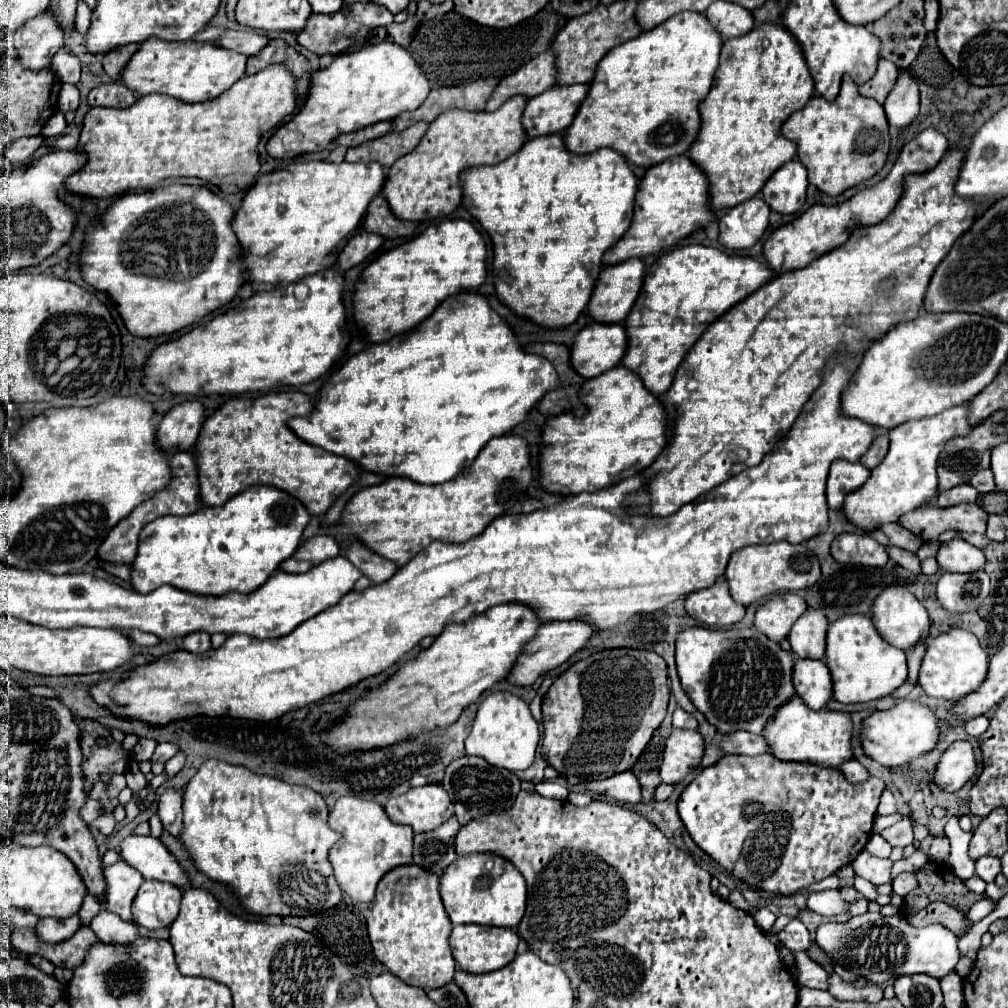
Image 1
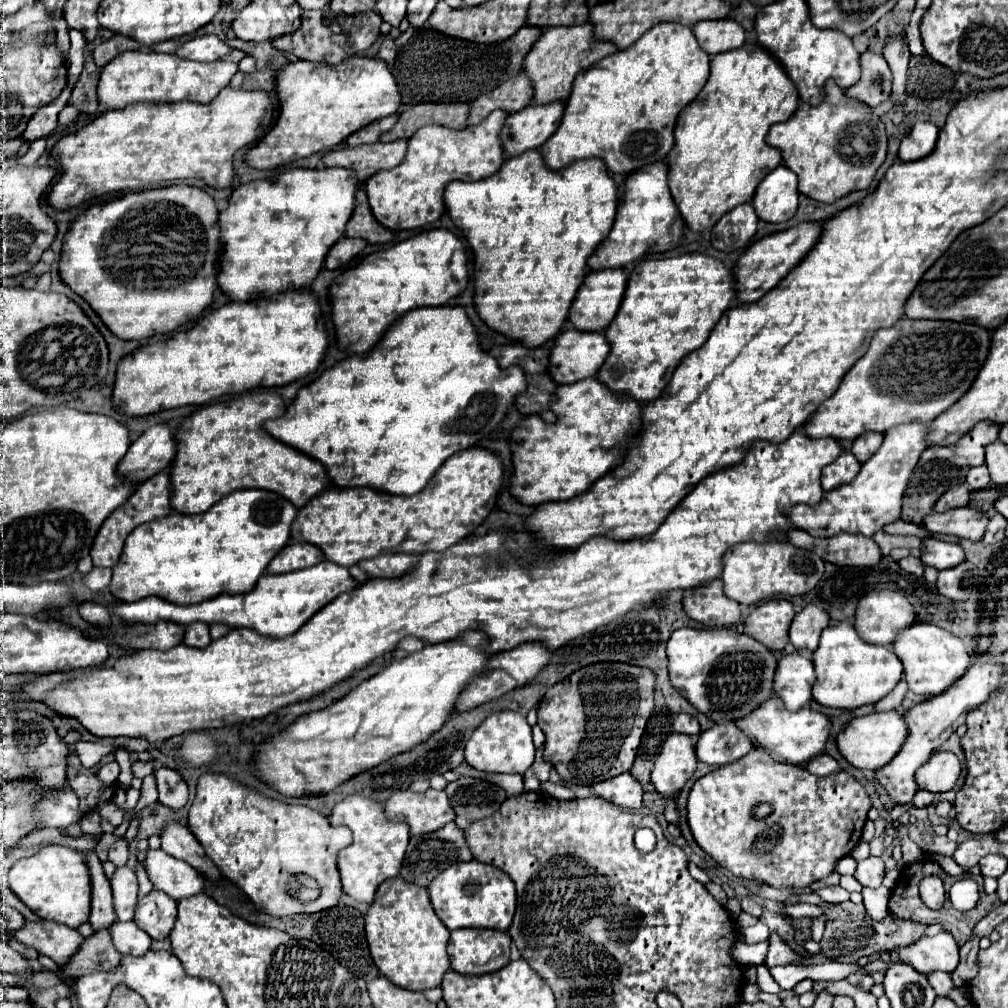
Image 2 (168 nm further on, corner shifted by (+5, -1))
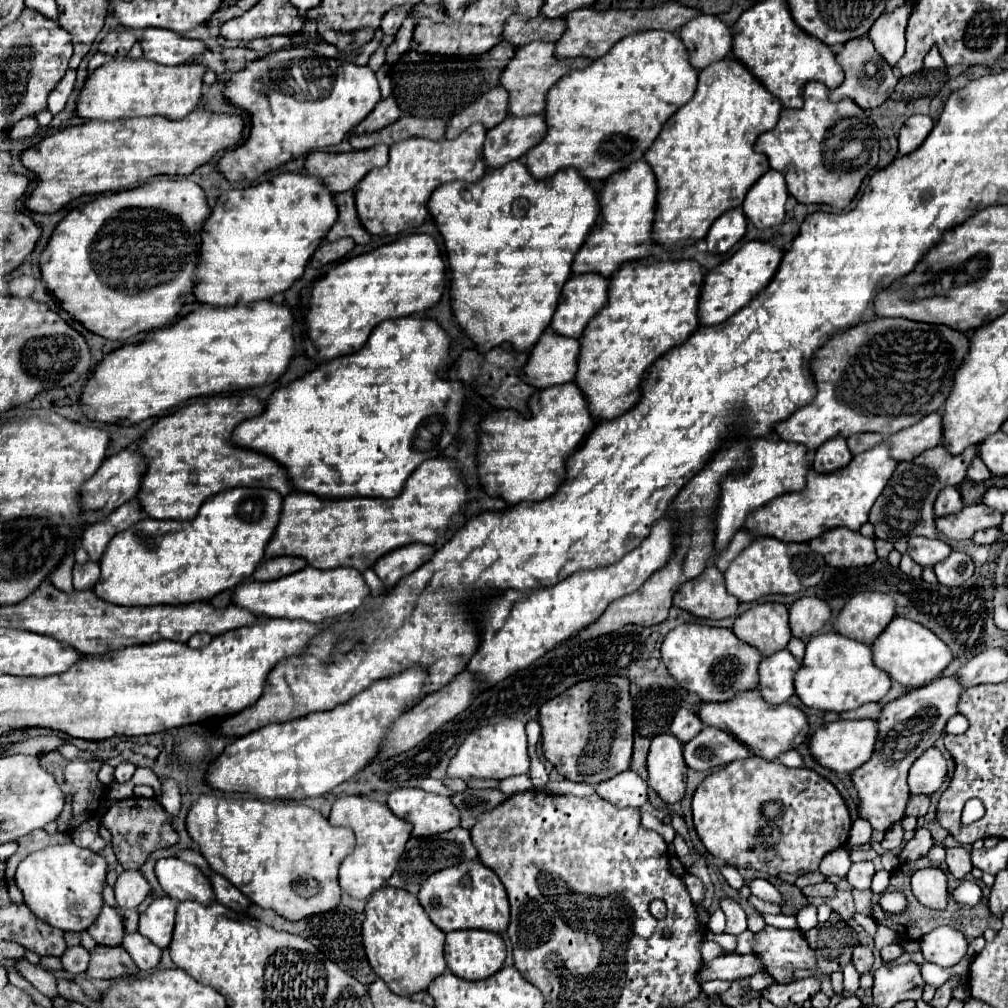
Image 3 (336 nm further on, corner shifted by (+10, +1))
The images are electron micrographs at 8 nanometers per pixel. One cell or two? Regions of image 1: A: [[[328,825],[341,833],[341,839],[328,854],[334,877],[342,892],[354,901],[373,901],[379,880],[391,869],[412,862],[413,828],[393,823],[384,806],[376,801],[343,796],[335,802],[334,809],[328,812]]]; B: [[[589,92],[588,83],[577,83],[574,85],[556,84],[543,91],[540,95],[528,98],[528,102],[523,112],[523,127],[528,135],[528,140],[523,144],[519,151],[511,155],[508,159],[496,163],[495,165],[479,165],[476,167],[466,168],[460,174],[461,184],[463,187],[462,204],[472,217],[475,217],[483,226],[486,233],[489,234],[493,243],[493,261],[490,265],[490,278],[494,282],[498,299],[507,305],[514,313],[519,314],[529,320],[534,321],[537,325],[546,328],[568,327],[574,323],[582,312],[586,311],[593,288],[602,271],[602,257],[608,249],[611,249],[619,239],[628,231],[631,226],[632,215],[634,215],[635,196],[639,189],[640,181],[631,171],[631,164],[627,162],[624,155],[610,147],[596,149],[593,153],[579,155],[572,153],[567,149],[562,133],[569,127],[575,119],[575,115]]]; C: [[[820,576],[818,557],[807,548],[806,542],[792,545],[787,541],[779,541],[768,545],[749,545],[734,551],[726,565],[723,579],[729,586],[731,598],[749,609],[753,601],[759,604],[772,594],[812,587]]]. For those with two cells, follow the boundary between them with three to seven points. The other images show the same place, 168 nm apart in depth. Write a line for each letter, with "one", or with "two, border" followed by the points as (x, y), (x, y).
A: one
B: two, border (561, 134), (559, 132), (551, 132), (528, 138)
C: one

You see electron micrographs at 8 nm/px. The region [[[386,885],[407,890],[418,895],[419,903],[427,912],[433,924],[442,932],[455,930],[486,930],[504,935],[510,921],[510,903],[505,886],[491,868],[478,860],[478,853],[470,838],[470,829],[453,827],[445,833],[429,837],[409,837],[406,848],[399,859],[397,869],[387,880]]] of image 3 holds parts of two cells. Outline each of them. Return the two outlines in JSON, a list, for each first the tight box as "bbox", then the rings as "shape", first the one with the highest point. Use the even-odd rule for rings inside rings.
[{"bbox":[386,827,478,895],"shape":[[[453,827],[445,833],[429,837],[409,837],[406,848],[399,859],[397,869],[387,880],[386,885],[407,890],[410,894],[418,895],[421,885],[427,881],[431,874],[439,870],[454,866],[460,862],[478,859],[477,849],[473,846],[470,838],[470,829]]]},{"bbox":[418,859,510,935],"shape":[[[478,859],[460,862],[431,874],[421,885],[418,900],[433,924],[445,933],[477,929],[504,935],[510,921],[510,903],[505,886],[499,876]]]}]

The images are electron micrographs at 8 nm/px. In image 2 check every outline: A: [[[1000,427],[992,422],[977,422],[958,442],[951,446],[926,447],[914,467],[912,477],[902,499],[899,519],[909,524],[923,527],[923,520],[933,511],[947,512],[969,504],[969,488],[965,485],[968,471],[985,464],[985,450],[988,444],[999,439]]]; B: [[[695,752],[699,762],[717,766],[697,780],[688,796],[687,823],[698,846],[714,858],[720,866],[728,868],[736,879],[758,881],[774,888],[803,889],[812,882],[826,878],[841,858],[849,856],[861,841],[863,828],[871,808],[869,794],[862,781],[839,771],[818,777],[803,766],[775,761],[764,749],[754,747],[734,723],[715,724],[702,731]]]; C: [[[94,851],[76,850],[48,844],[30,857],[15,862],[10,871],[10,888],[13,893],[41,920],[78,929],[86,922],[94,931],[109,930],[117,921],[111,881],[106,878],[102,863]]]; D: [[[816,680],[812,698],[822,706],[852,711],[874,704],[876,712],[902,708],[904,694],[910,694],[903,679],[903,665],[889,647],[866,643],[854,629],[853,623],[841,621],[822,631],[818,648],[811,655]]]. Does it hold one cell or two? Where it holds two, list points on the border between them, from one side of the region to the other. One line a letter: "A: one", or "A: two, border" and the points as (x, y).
A: two, border (964, 483), (952, 485), (935, 502), (933, 510)
B: two, border (754, 748), (742, 757), (717, 767)
C: two, border (83, 852), (90, 874), (89, 921)
D: two, border (902, 678), (891, 692), (873, 703)

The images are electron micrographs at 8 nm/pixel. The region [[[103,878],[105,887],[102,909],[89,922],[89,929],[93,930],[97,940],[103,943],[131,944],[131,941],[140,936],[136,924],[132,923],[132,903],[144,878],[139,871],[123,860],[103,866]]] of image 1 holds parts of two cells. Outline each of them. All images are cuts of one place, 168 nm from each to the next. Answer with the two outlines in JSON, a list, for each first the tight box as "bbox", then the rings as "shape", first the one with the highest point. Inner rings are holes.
[{"bbox":[102,860,143,922],"shape":[[[123,860],[103,866],[104,900],[102,908],[119,915],[120,919],[132,922],[132,903],[143,876]]]},{"bbox":[88,908,140,945],"shape":[[[105,908],[99,910],[88,926],[97,940],[112,945],[131,944],[131,941],[140,936],[135,923],[120,919],[119,915],[106,911]]]}]

